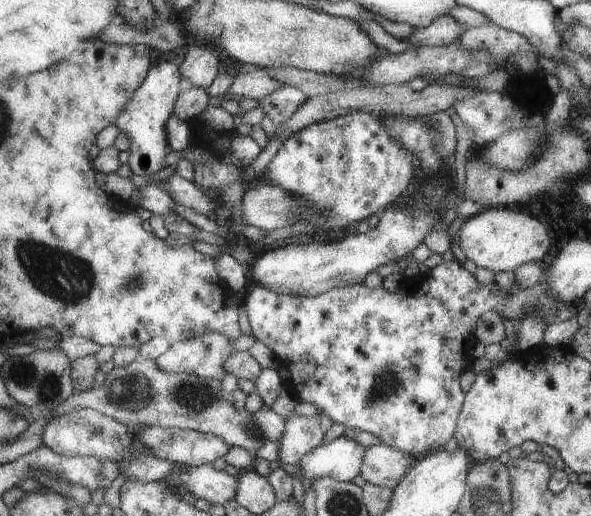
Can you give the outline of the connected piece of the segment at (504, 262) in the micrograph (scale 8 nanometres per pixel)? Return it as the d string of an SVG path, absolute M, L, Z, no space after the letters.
M482 208L480 213L457 224L456 229L460 235L460 248L466 258L495 273L513 271L525 263L541 262L550 246L548 230L538 218L524 212L518 214L510 208Z

